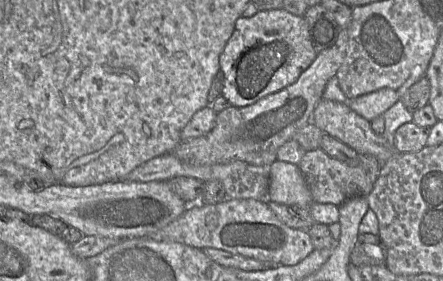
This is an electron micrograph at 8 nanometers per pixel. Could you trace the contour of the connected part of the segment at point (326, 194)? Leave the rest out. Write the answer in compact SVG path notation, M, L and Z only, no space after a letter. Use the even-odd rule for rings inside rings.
M321 148L306 151L298 167L311 192L312 201L340 206L351 198L360 196L367 197L374 187L382 164L374 156L366 154L358 156L360 160L359 165L350 166L332 158Z

